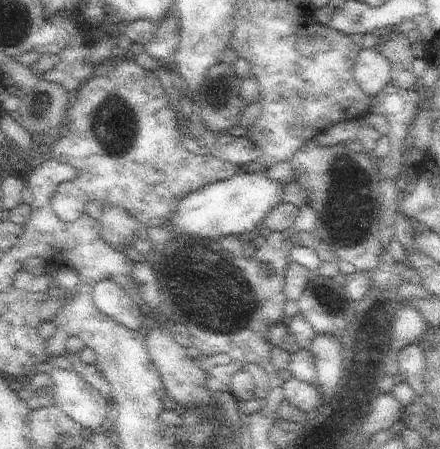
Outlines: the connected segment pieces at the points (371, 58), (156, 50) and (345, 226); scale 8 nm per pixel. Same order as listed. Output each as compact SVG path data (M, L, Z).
M363 48L354 65L358 86L373 99L391 84L392 65L380 48Z
M165 16L157 30L156 36L145 44L145 50L161 63L168 64L174 60L180 44L181 26L179 16Z
M310 139L294 153L289 163L294 169L296 184L307 192L307 203L318 215L318 236L336 253L338 261L348 261L360 271L375 269L381 257L381 214L378 210L382 204L376 158L368 153L354 152L345 144L322 146L316 139Z

